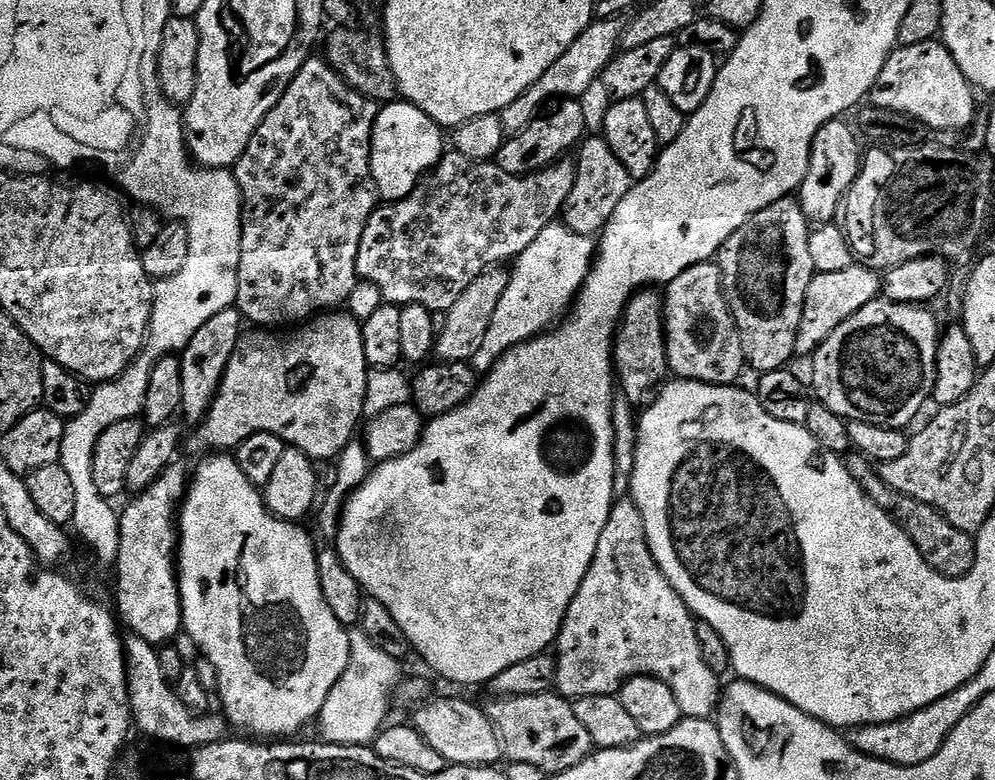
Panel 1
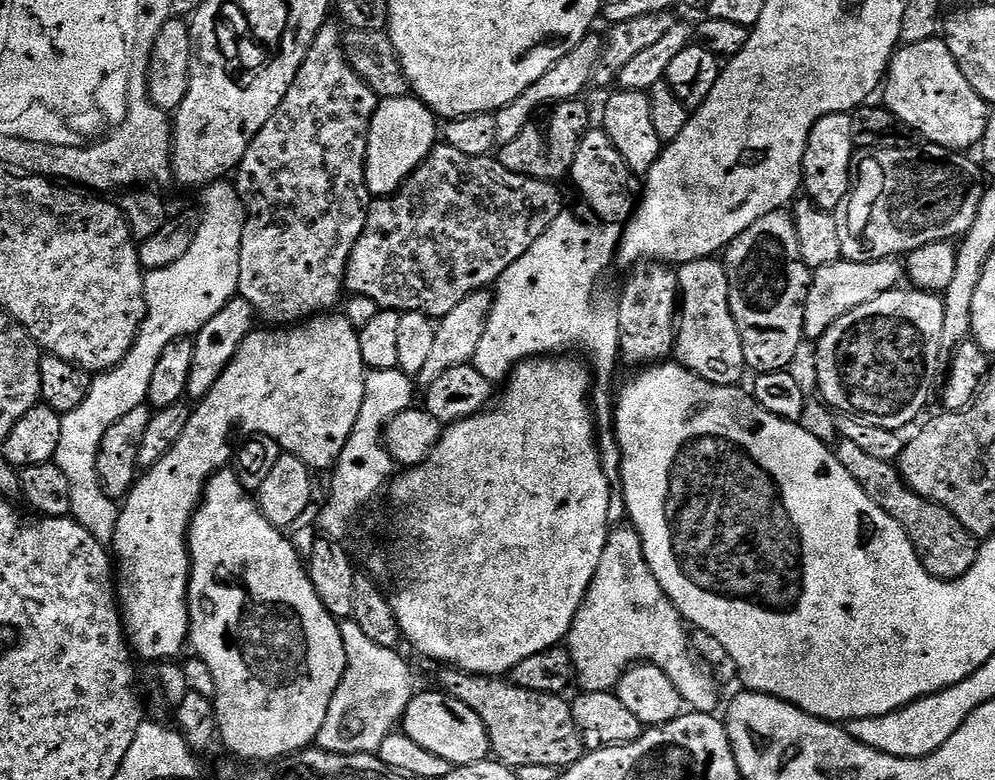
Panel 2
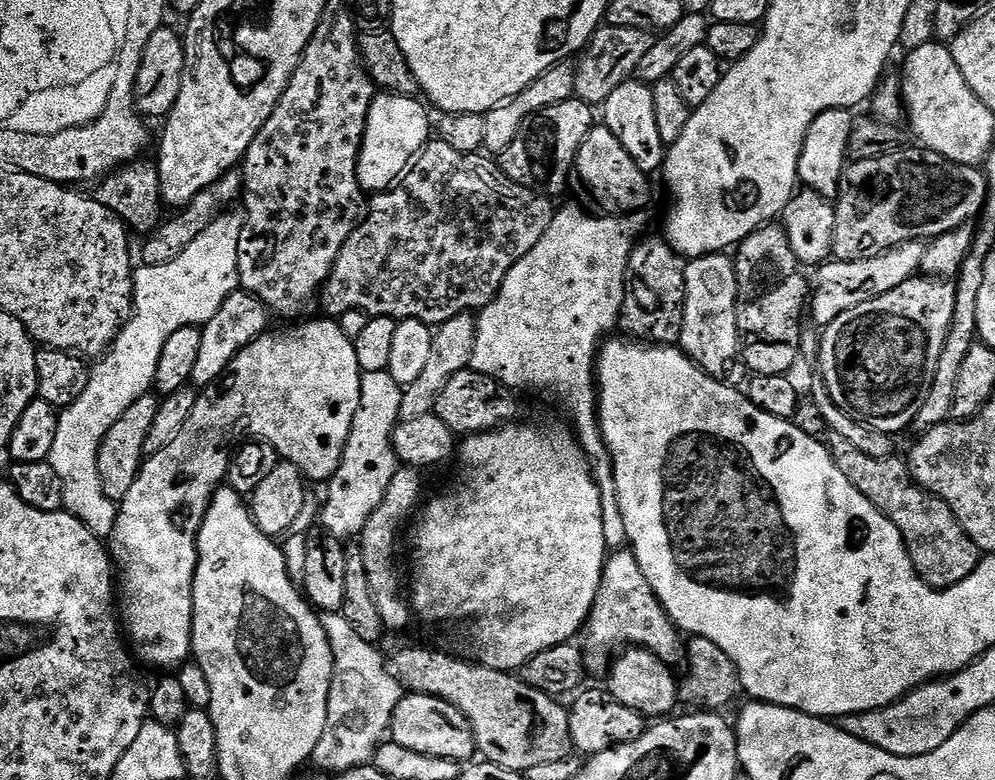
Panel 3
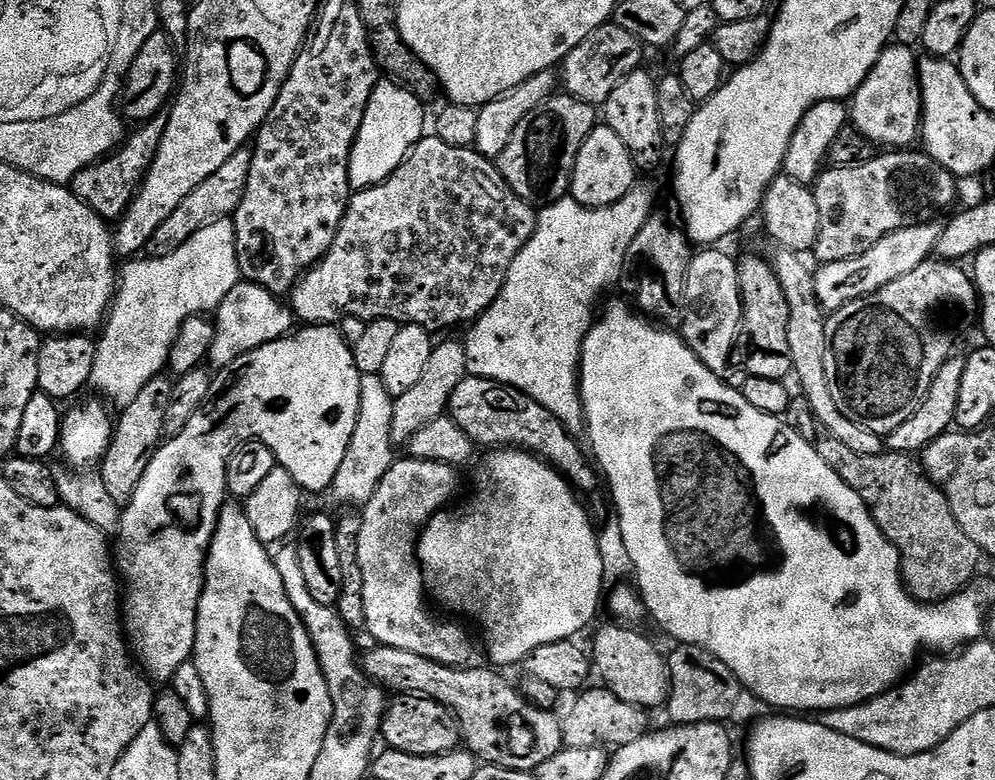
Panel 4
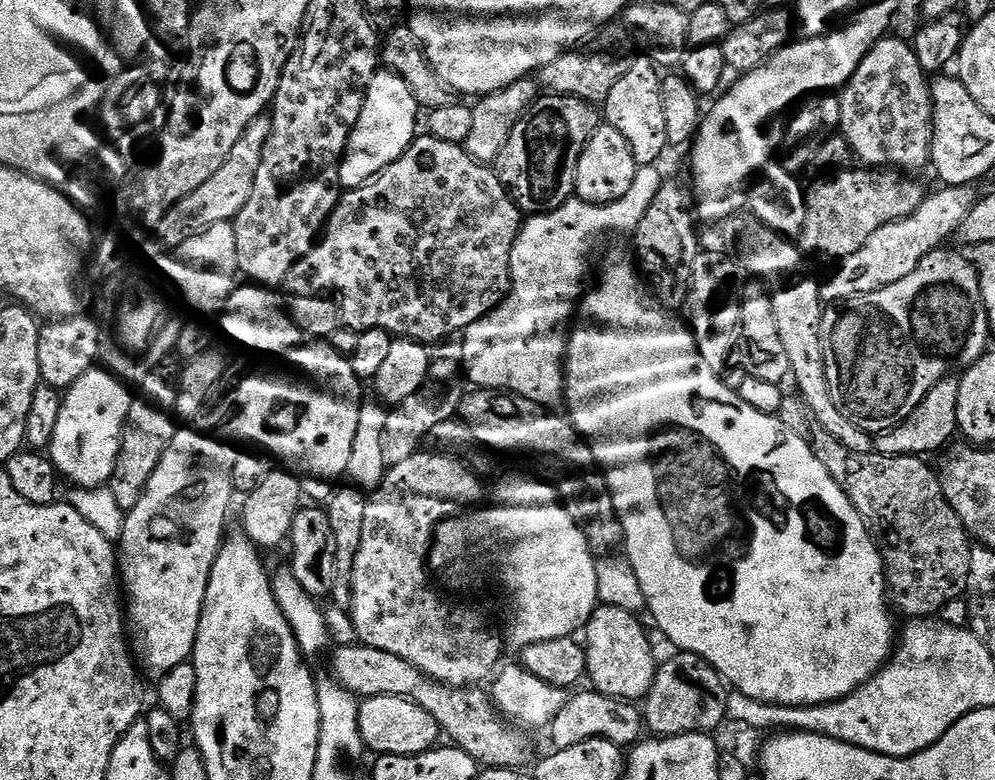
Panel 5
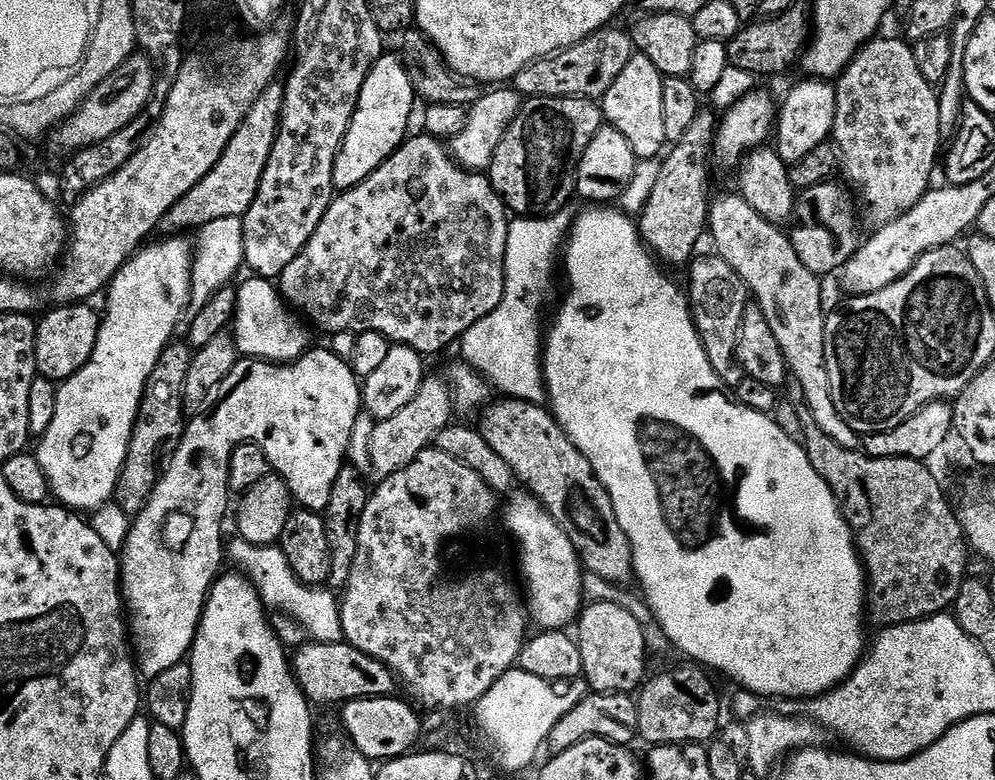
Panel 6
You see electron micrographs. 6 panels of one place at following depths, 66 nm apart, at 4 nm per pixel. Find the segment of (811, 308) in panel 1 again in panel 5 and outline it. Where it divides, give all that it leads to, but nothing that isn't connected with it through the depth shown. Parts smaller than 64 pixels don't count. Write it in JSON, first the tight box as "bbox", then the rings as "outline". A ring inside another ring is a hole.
{"bbox":[823,186,978,302],"outline":[[[944,186],[939,190],[941,192],[936,192],[933,196],[932,193],[925,195],[922,206],[918,206],[914,214],[910,214],[905,220],[895,220],[882,226],[882,230],[870,234],[870,242],[866,242],[862,250],[839,261],[837,268],[840,269],[829,278],[828,284],[826,280],[823,285],[823,299],[828,302],[843,302],[890,286],[906,278],[906,274],[910,274],[910,270],[914,270],[918,262],[926,258],[926,254],[947,245],[944,243],[959,233],[966,214],[970,214],[970,210],[976,204],[978,192],[975,192],[977,189],[972,186],[962,188]]]}

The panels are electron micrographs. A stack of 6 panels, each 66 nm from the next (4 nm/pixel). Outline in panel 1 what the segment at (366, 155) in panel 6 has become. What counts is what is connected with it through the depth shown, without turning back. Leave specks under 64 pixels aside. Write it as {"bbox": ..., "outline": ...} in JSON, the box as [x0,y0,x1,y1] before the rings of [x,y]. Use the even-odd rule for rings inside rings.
{"bbox":[372,102,445,201],"outline":[[[393,102],[377,111],[372,131],[372,182],[385,201],[406,198],[440,163],[445,152],[445,133],[420,108],[407,102]]]}

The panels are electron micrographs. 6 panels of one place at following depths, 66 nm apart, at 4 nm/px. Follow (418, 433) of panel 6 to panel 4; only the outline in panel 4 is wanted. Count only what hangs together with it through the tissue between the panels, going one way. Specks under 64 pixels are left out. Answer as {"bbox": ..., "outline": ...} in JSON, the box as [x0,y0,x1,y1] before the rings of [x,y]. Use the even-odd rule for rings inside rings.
{"bbox":[392,340,468,446],"outline":[[[444,340],[433,347],[430,354],[430,362],[426,362],[426,370],[422,373],[422,378],[418,378],[418,383],[410,386],[410,390],[406,390],[406,394],[395,397],[393,404],[393,426],[392,426],[392,442],[396,446],[407,445],[410,438],[414,438],[414,434],[418,434],[418,430],[422,430],[422,426],[426,426],[430,422],[434,422],[434,418],[445,415],[448,411],[448,403],[454,394],[454,390],[458,387],[458,382],[462,382],[464,377],[468,375],[468,349],[463,343],[460,344],[456,340]]]}

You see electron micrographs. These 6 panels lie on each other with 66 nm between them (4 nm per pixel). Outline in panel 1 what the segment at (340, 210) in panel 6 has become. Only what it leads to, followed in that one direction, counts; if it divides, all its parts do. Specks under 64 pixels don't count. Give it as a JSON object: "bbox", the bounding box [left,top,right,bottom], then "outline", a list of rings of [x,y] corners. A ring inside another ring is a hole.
{"bbox":[357,151,576,314],"outline":[[[449,151],[440,157],[440,163],[417,184],[414,191],[406,198],[381,203],[372,211],[370,222],[366,222],[366,230],[362,234],[362,246],[358,246],[357,277],[378,286],[382,298],[387,303],[397,306],[417,304],[426,306],[433,314],[447,314],[450,306],[454,306],[454,302],[458,302],[458,298],[462,298],[462,290],[466,290],[466,286],[470,286],[470,282],[474,282],[474,278],[478,278],[489,268],[504,266],[515,261],[516,257],[522,254],[522,250],[526,250],[526,246],[530,246],[530,242],[534,242],[534,238],[538,238],[538,234],[542,234],[542,230],[546,230],[546,226],[557,223],[558,217],[564,211],[566,198],[570,198],[570,190],[574,190],[574,178],[576,177],[575,159],[564,159],[568,158],[557,159],[551,166],[542,168],[539,172],[532,173],[531,176],[515,176],[502,170],[495,162],[471,160],[460,152]]]}

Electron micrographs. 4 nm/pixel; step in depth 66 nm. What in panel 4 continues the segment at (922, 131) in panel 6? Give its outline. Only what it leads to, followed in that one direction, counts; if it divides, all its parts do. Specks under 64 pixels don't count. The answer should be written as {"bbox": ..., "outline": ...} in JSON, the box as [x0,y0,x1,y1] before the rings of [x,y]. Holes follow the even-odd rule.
{"bbox":[850,43,924,150],"outline":[[[893,43],[874,62],[870,74],[850,98],[850,124],[873,146],[884,150],[908,150],[920,140],[920,118],[924,115],[920,97],[918,56],[906,44]]]}

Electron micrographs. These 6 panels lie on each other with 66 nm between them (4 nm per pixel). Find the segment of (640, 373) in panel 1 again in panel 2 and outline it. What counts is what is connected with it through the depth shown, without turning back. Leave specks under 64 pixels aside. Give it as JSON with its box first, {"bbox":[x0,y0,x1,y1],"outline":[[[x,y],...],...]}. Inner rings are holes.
{"bbox":[615,262,682,370],"outline":[[[641,262],[629,272],[620,292],[620,304],[615,305],[620,360],[636,368],[632,370],[644,370],[665,363],[675,353],[678,309],[682,304],[680,278],[669,265],[659,262]]]}

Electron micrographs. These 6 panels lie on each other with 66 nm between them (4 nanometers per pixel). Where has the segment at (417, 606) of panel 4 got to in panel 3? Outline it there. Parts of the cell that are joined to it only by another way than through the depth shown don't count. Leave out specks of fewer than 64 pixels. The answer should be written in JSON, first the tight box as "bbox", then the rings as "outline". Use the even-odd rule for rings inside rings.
{"bbox":[358,466,424,632],"outline":[[[400,466],[391,479],[390,486],[386,487],[386,494],[378,508],[370,514],[365,528],[358,537],[358,554],[364,560],[366,578],[370,578],[370,590],[374,594],[374,602],[378,602],[378,614],[382,614],[385,629],[392,631],[393,628],[396,632],[402,631],[414,620],[409,601],[400,597],[400,568],[396,565],[396,543],[400,540],[400,531],[403,530],[404,523],[408,519],[411,521],[414,513],[421,507],[420,495],[424,492],[424,484],[420,481],[420,476],[421,473],[417,469]]]}

